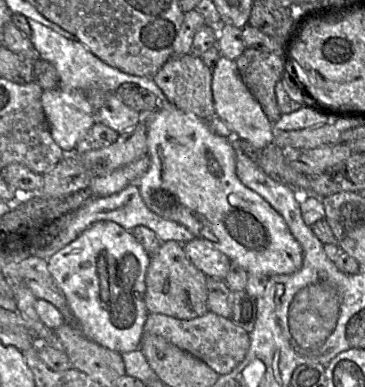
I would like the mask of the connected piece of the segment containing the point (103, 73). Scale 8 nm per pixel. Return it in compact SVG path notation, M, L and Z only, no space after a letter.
M28 19L28 22L31 28L30 39L37 52L38 57L44 60L47 60L49 63L51 63L54 66L58 74L58 78L60 80L60 88L63 88L66 90L80 90L86 95L87 99L89 100L90 104L92 105L94 109L94 112L96 115L96 121L97 121L97 111L103 105L106 99L106 95L108 93L115 93L116 89L120 85L125 84L125 83L136 84L140 86L141 88L153 93L158 98L158 107L161 107L161 104L170 104L167 101L161 89L153 81L152 77L140 77L140 76L135 76L135 75L124 73L114 67L109 66L108 64L100 60L79 41L67 39L61 34L57 33L56 31L32 19Z

